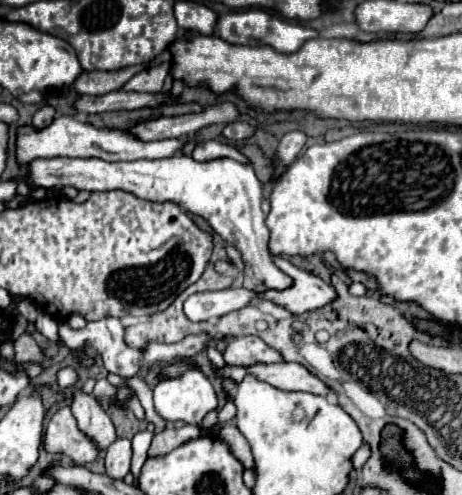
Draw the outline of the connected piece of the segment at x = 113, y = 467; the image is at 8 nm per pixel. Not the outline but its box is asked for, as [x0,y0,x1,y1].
[106,439,132,479]

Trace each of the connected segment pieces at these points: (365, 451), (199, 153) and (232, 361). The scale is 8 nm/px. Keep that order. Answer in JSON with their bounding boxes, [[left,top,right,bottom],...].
[[350,445,370,471],[192,141,248,163],[224,337,280,365]]

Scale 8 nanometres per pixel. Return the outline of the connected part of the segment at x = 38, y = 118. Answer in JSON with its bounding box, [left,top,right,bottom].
[34,107,54,127]

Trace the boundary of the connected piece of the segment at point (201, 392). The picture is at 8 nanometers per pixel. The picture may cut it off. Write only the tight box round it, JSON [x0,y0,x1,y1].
[154,369,218,425]

